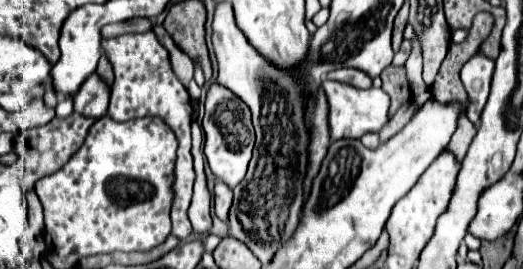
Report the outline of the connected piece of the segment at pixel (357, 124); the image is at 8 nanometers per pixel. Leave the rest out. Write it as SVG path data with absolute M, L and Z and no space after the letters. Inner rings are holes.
M325 80L321 86L329 102L331 140L361 138L367 132L379 132L389 122L389 96L381 88L359 90L359 88L351 88L343 82L333 82L333 80Z

